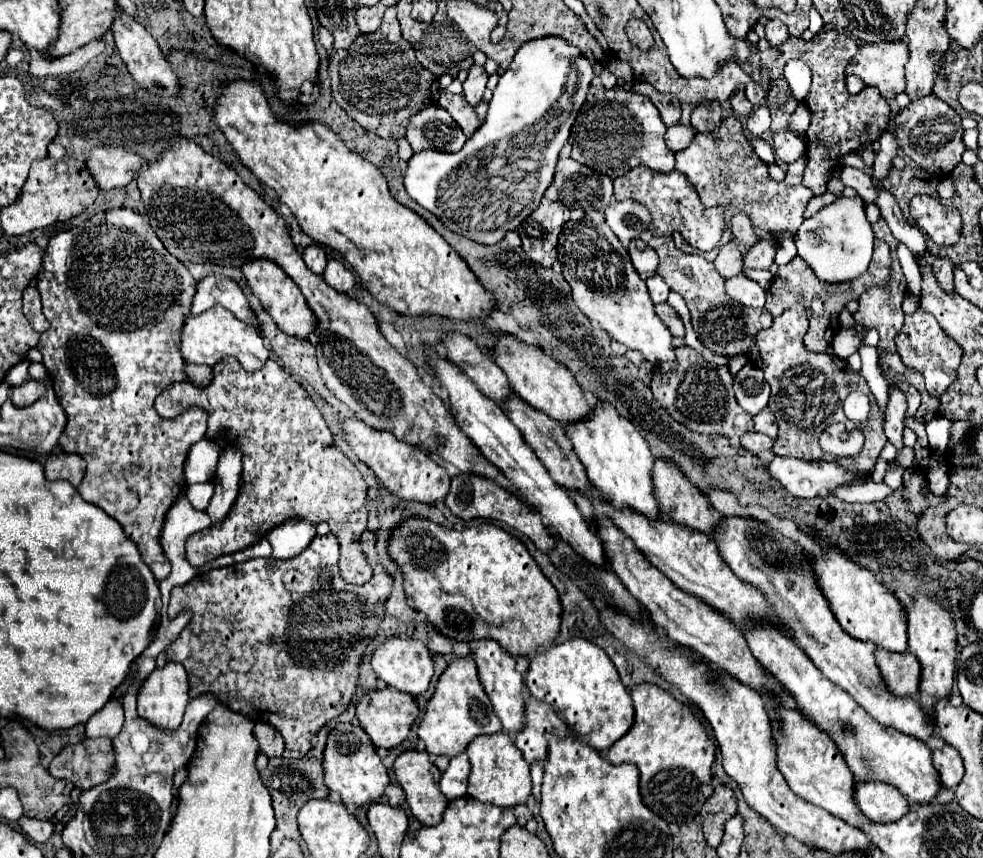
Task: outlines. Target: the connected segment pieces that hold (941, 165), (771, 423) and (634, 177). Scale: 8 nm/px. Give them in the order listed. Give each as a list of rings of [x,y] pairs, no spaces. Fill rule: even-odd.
[[[926,95],[922,99],[912,101],[896,115],[894,123],[894,133],[900,149],[926,173],[942,177],[948,175],[960,163],[960,157],[966,149],[962,143],[964,129],[960,125],[960,115],[936,95]]]
[[[766,407],[766,409],[762,409],[756,417],[754,417],[754,431],[758,431],[758,433],[764,433],[764,435],[768,435],[768,437],[776,437],[776,431],[778,431],[778,427],[776,427],[776,419],[774,419],[774,415],[772,415],[772,411]]]
[[[640,165],[636,169],[630,169],[626,175],[614,179],[614,195],[618,201],[622,199],[638,201],[650,211],[652,235],[672,235],[674,231],[680,231],[682,237],[700,251],[712,251],[722,237],[724,219],[726,219],[724,211],[706,209],[700,201],[696,201],[696,189],[678,171],[652,173],[652,169]]]

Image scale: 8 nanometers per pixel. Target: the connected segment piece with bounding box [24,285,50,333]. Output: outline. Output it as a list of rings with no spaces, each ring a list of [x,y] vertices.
[[[32,285],[24,289],[24,315],[26,315],[26,319],[30,321],[30,325],[32,325],[38,333],[44,333],[44,331],[50,327],[48,319],[46,319],[44,313],[42,313],[40,293],[38,293],[38,289],[32,287]]]

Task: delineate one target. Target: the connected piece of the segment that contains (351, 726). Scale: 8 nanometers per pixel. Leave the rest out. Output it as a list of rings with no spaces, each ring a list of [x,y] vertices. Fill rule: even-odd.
[[[338,723],[326,743],[324,751],[324,781],[330,791],[338,793],[344,805],[362,807],[366,803],[376,803],[384,797],[386,787],[390,785],[388,771],[376,753],[370,737],[358,723]]]

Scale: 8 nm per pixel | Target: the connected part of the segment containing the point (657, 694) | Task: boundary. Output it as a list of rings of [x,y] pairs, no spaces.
[[[636,685],[632,701],[636,709],[634,725],[608,749],[606,759],[612,765],[634,763],[640,771],[640,791],[646,807],[668,823],[688,823],[700,813],[704,801],[714,791],[712,763],[716,747],[692,709],[658,685]]]

